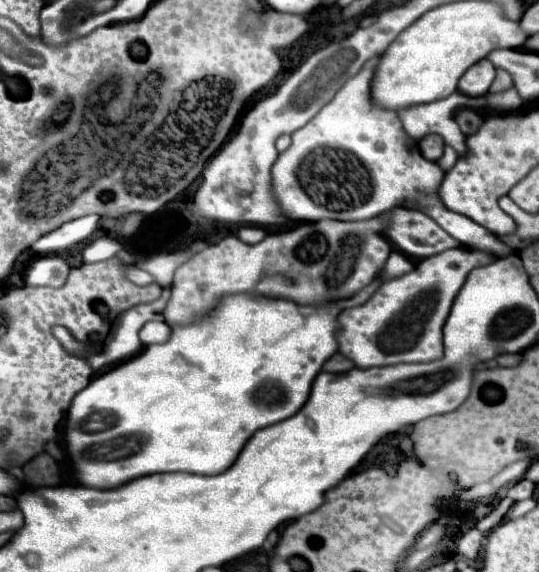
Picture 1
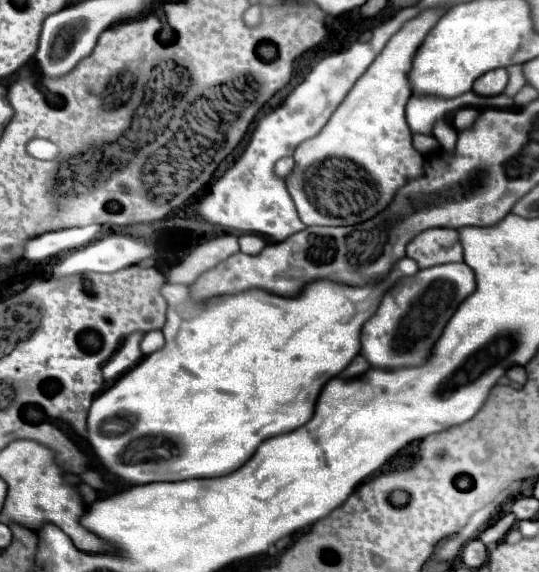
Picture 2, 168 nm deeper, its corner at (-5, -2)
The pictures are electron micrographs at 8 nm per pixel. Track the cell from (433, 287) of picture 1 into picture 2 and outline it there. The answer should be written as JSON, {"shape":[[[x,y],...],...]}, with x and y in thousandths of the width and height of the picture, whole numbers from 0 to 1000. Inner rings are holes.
{"shape":[[[861,456],[779,470],[764,484],[746,484],[712,512],[705,537],[675,565],[668,582],[668,621],[701,645],[742,645],[790,635],[831,558],[879,505],[879,474]]]}

